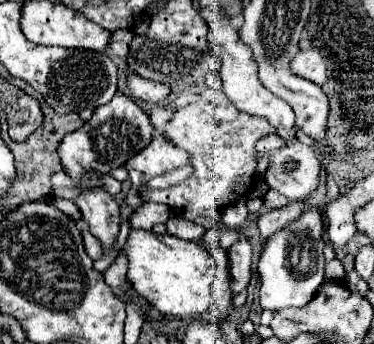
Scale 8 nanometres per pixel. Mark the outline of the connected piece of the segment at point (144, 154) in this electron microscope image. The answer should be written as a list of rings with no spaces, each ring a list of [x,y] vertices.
[[[157,134],[145,150],[135,154],[125,164],[132,184],[125,201],[132,207],[139,208],[143,204],[136,195],[140,186],[143,186],[147,180],[151,180],[159,174],[165,174],[173,168],[179,168],[187,162],[189,162],[189,154],[185,154],[183,150],[177,150],[175,146],[171,146],[171,142],[165,142],[165,138],[161,138],[161,134]]]

